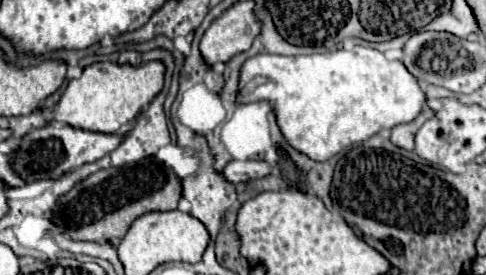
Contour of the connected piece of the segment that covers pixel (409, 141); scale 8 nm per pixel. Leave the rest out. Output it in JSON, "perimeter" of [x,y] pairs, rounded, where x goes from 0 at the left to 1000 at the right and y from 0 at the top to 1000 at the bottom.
{"perimeter":[[[877,385],[848,444],[811,458],[811,465],[807,465],[807,495],[802,495],[807,524],[815,524],[815,531],[823,531],[823,538],[831,538],[831,545],[852,545],[856,473],[860,473],[881,429],[889,429],[889,415],[893,415],[893,400],[889,400],[885,385]]]}

